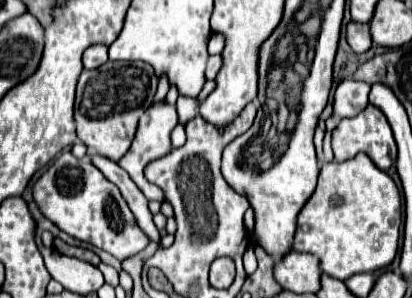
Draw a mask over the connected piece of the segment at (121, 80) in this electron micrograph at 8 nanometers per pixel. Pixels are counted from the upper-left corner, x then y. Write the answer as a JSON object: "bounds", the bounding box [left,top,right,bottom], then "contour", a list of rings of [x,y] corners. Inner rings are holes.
{"bounds":[74,61,158,161],"contour":[[[108,61],[100,69],[84,69],[76,89],[74,119],[78,139],[90,153],[104,155],[112,161],[124,157],[130,147],[140,115],[156,93],[158,79],[150,65],[142,61]]]}

